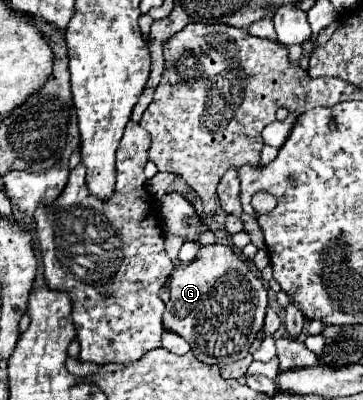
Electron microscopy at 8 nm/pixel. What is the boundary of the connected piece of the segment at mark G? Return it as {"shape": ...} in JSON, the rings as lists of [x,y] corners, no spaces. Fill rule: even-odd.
{"shape":[[[214,243],[206,245],[198,251],[194,261],[180,263],[170,275],[170,301],[166,303],[166,311],[162,317],[162,325],[168,331],[184,337],[198,359],[210,365],[224,367],[248,355],[250,345],[256,339],[256,333],[264,325],[264,315],[268,307],[268,295],[264,283],[252,273],[246,261],[242,261],[230,247]]]}

